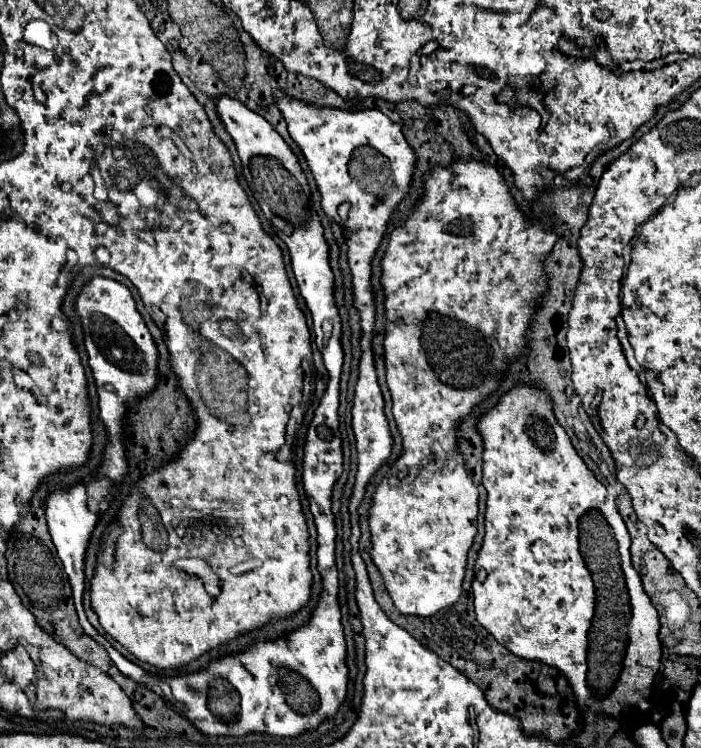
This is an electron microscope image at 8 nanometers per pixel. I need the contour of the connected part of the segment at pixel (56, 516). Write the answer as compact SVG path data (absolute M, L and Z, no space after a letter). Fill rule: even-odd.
M75 484L75 486L69 488L69 490L55 490L55 492L47 498L47 502L45 502L45 506L47 506L47 512L45 512L45 514L47 514L47 524L49 524L49 532L51 532L53 544L55 544L55 548L57 548L57 554L59 554L59 558L61 558L61 562L63 562L63 566L65 566L65 572L67 572L67 576L69 576L69 582L71 582L71 586L73 586L73 598L75 598L77 614L79 614L79 624L83 626L85 634L89 634L95 642L99 642L99 644L107 650L109 658L113 660L113 664L119 668L121 674L125 674L127 678L139 682L141 676L143 676L143 668L137 666L135 662L127 660L123 654L119 654L119 652L89 624L89 620L87 620L87 616L85 616L85 612L83 612L83 602L81 602L81 600L83 600L83 592L85 592L85 554L87 554L87 546L89 546L89 542L91 542L91 536L93 536L93 530L95 530L97 522L101 520L101 516L105 514L105 510L109 508L109 504L111 504L111 502L91 502L91 500L87 498L85 486Z

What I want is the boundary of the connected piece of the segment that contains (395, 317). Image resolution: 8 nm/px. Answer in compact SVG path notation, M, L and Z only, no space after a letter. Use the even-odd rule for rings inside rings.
M469 160L469 162L455 162L447 168L437 168L433 170L433 174L427 176L425 180L425 196L423 200L417 204L415 212L409 214L407 222L393 230L389 236L389 248L383 256L383 288L385 288L385 308L387 308L387 324L385 324L385 366L387 366L387 386L391 390L391 398L393 398L393 416L397 422L397 428L403 436L403 454L399 456L399 460L395 464L391 464L391 470L385 474L385 478L381 480L381 484L375 490L373 496L373 506L369 510L369 528L371 528L371 542L373 542L373 562L377 564L383 580L385 580L385 588L395 604L395 608L401 614L415 614L415 616L433 616L435 612L451 606L453 602L457 602L457 598L461 596L461 584L463 584L463 576L465 576L465 566L467 566L467 552L473 544L473 536L477 534L477 488L473 486L469 474L463 468L463 460L457 454L457 444L455 444L455 422L461 420L463 416L467 416L471 412L471 408L481 402L483 398L487 398L489 394L493 394L497 390L497 380L499 376L505 372L507 360L515 358L525 346L525 332L529 326L529 318L533 314L535 304L539 302L541 294L547 288L547 278L541 272L541 258L545 258L545 254L553 248L557 234L545 226L531 224L523 218L523 214L517 210L517 206L513 204L513 198L509 194L509 188L505 186L501 174L497 172L497 168L489 166L489 164L481 164L477 160ZM493 340L497 340L499 350L493 350Z

